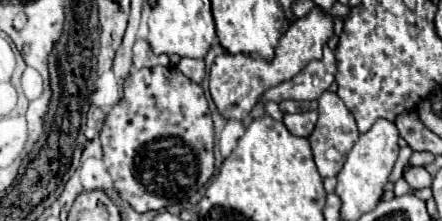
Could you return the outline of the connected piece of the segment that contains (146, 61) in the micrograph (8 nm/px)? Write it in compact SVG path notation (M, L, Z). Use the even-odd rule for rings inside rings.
M139 39L135 45L133 45L133 65L137 69L143 69L143 67L155 67L155 65L169 65L169 57L167 55L155 55L151 49L149 49L149 43Z

